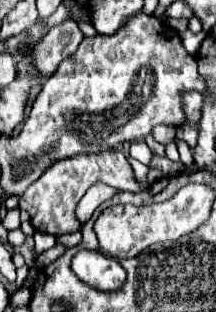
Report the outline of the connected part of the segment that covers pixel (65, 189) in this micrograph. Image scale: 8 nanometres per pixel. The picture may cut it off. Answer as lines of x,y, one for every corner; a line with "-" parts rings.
107,150
107,152
99,152
99,154
91,154
91,156
81,154
81,156
73,156
73,158
55,162
51,168
47,168
47,172
43,172
43,176
37,182
33,182
25,190
25,194
19,200
19,208
29,212
31,224
39,232
47,232
53,236
61,236
67,232
79,232
81,222
77,220
75,208
77,208
81,196
97,182
107,182
111,188
127,190
133,194
143,192
143,186
135,180
133,168
129,166
127,158
117,150

